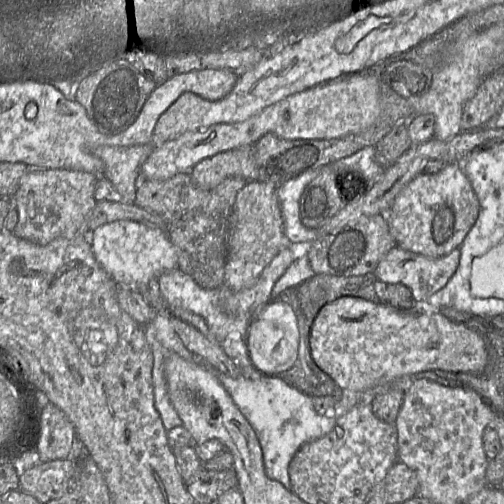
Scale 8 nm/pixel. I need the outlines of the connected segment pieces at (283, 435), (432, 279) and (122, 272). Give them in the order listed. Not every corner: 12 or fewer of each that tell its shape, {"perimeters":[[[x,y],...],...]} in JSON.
{"perimeters":[[[252,365],[217,375],[257,435],[266,475],[290,489],[304,444],[333,413]],[[398,246],[373,276],[409,288],[417,304],[455,273],[460,250],[429,258]],[[133,220],[90,232],[93,254],[136,291],[177,268],[167,232]]]}

